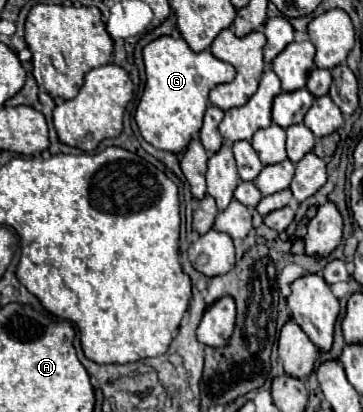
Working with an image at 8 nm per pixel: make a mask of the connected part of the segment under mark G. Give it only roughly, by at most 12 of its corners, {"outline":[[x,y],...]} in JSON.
{"outline":[[162,36],[144,48],[142,138],[180,154],[236,70]]}

